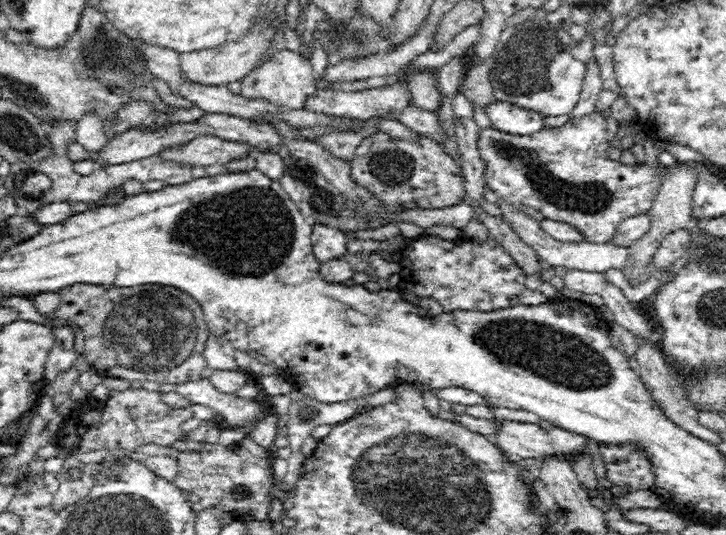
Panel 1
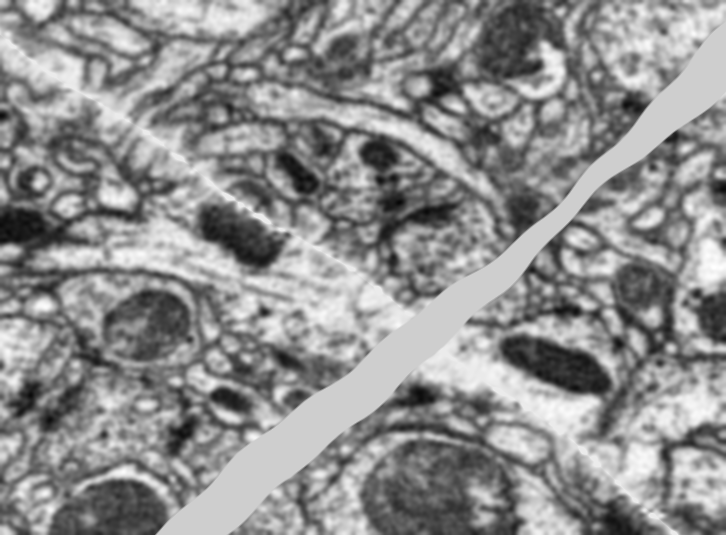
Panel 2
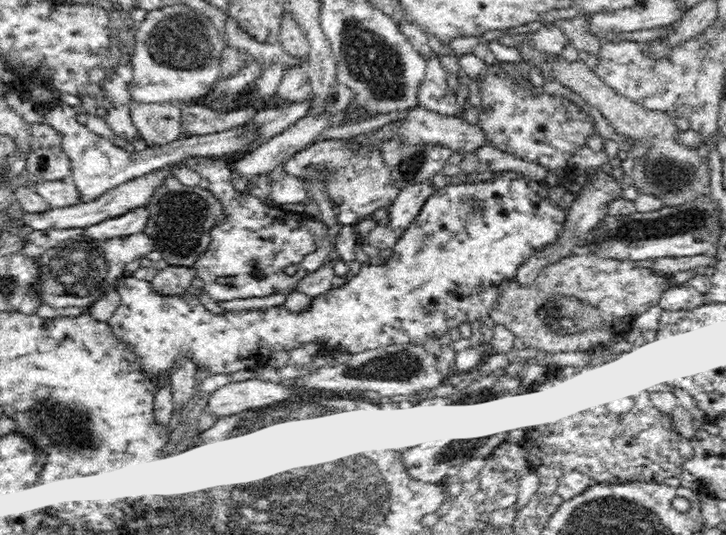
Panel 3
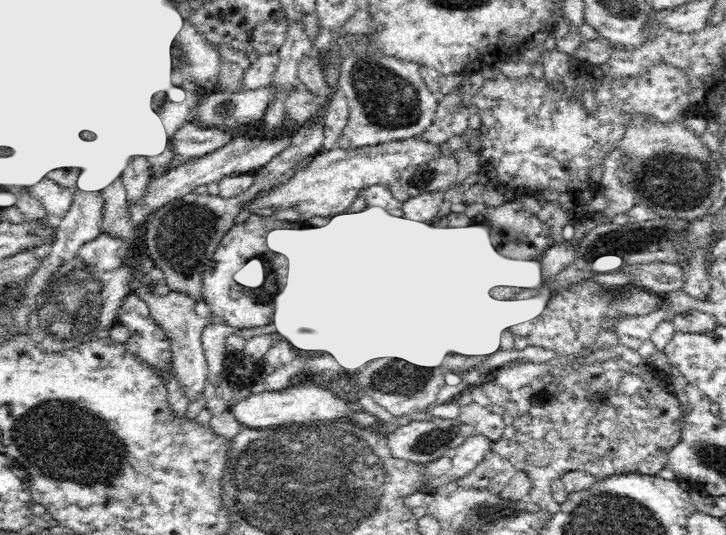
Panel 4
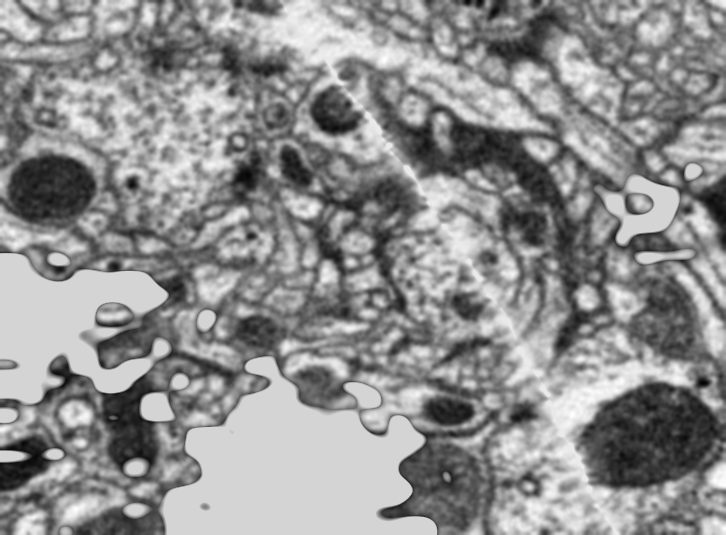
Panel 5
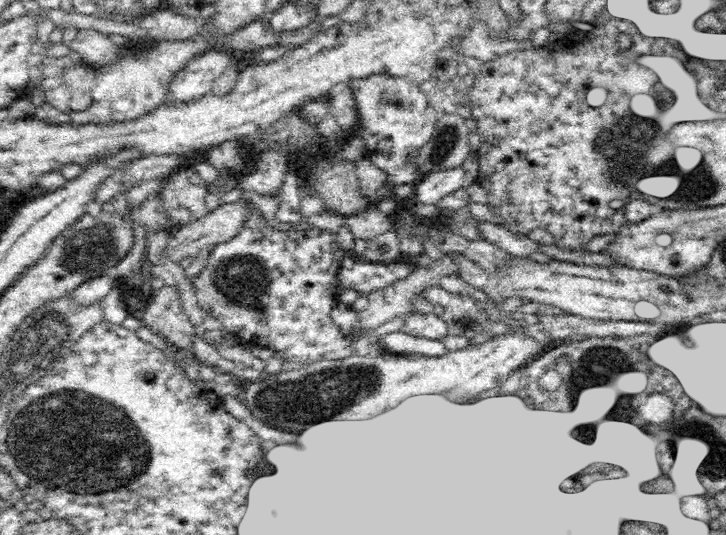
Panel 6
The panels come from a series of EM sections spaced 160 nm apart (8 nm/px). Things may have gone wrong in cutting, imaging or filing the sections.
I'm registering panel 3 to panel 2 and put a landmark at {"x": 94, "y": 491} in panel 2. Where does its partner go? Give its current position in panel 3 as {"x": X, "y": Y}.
{"x": 629, "y": 506}

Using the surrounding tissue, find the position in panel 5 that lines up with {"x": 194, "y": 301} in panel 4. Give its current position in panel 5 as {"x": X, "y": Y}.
{"x": 526, "y": 294}

